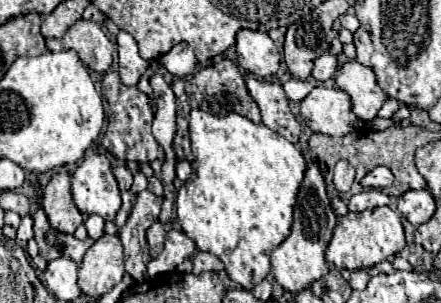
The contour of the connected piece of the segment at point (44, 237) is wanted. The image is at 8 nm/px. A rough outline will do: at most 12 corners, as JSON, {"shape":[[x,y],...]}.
{"shape":[[40,183],[34,239],[48,261],[70,257],[80,263],[92,247],[92,239],[78,241],[56,231],[42,211]]}

